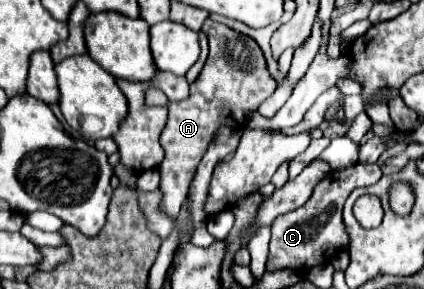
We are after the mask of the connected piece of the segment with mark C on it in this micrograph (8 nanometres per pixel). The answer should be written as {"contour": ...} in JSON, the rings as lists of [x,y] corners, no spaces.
{"contour":[[[356,163],[348,169],[330,171],[312,191],[310,199],[284,215],[278,215],[272,223],[272,239],[270,239],[270,257],[266,263],[268,271],[276,269],[310,269],[314,265],[328,263],[342,247],[350,241],[342,223],[342,207],[352,189],[368,187],[382,177],[380,167],[376,163]]]}

